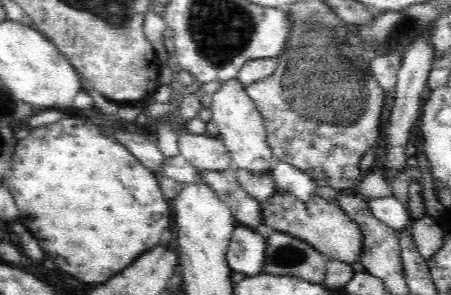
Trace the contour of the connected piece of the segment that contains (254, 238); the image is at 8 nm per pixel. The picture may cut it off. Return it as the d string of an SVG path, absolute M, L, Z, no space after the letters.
M241 224L235 227L226 252L226 261L232 271L247 276L261 273L266 253L267 232Z

